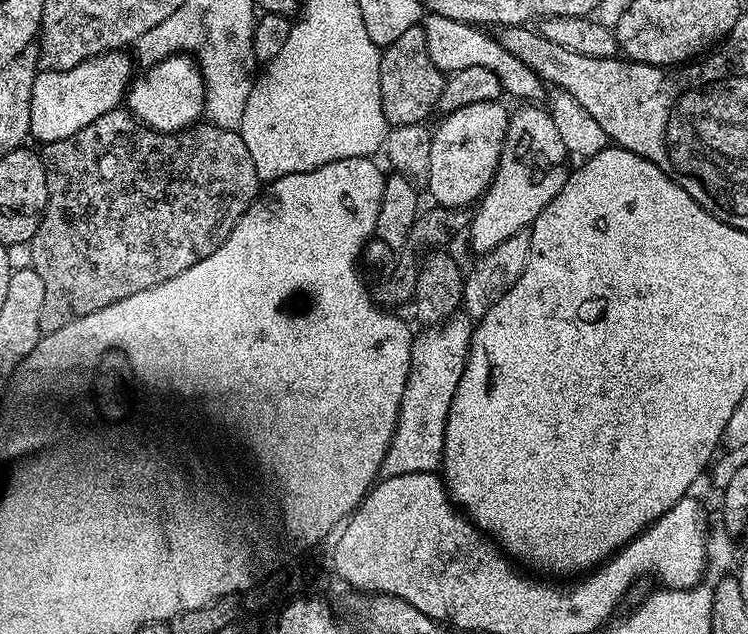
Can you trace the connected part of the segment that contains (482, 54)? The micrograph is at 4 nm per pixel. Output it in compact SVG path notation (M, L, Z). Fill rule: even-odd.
M431 13L426 16L426 22L423 21L422 27L426 34L427 50L430 52L430 58L433 59L434 64L438 66L441 72L451 74L458 70L466 70L471 66L485 66L488 70L493 70L498 75L499 80L505 93L510 97L511 95L516 98L526 98L529 103L538 104L547 99L548 88L545 81L541 80L532 68L526 66L521 59L515 58L514 54L510 54L504 46L502 46L497 37L492 37L484 32L481 27L458 22L456 19L446 18L445 16Z

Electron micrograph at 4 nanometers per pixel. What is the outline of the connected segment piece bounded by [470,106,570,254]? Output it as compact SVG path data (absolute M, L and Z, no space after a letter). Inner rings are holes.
M524 107L526 108L520 108L516 113L513 111L508 117L507 139L503 144L495 175L482 196L484 205L474 212L470 220L472 248L476 254L490 252L506 238L525 231L538 218L538 214L542 214L542 210L546 210L548 203L560 193L562 186L568 180L570 154L566 150L566 146L562 146L562 137L558 134L552 117L543 107Z

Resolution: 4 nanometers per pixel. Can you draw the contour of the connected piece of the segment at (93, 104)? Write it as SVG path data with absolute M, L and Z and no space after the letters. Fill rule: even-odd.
M124 50L101 52L65 72L37 71L30 94L31 139L45 145L70 138L70 134L82 130L82 126L90 126L94 118L102 118L102 114L121 107L134 79L134 60L126 53Z

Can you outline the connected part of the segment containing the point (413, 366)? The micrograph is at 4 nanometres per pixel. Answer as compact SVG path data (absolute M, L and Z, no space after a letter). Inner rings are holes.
M449 318L443 323L425 327L424 333L421 336L419 333L413 339L408 381L402 396L396 433L392 435L392 442L384 459L384 476L436 472L443 465L450 402L454 402L458 382L462 382L474 327L471 319L458 319Z

